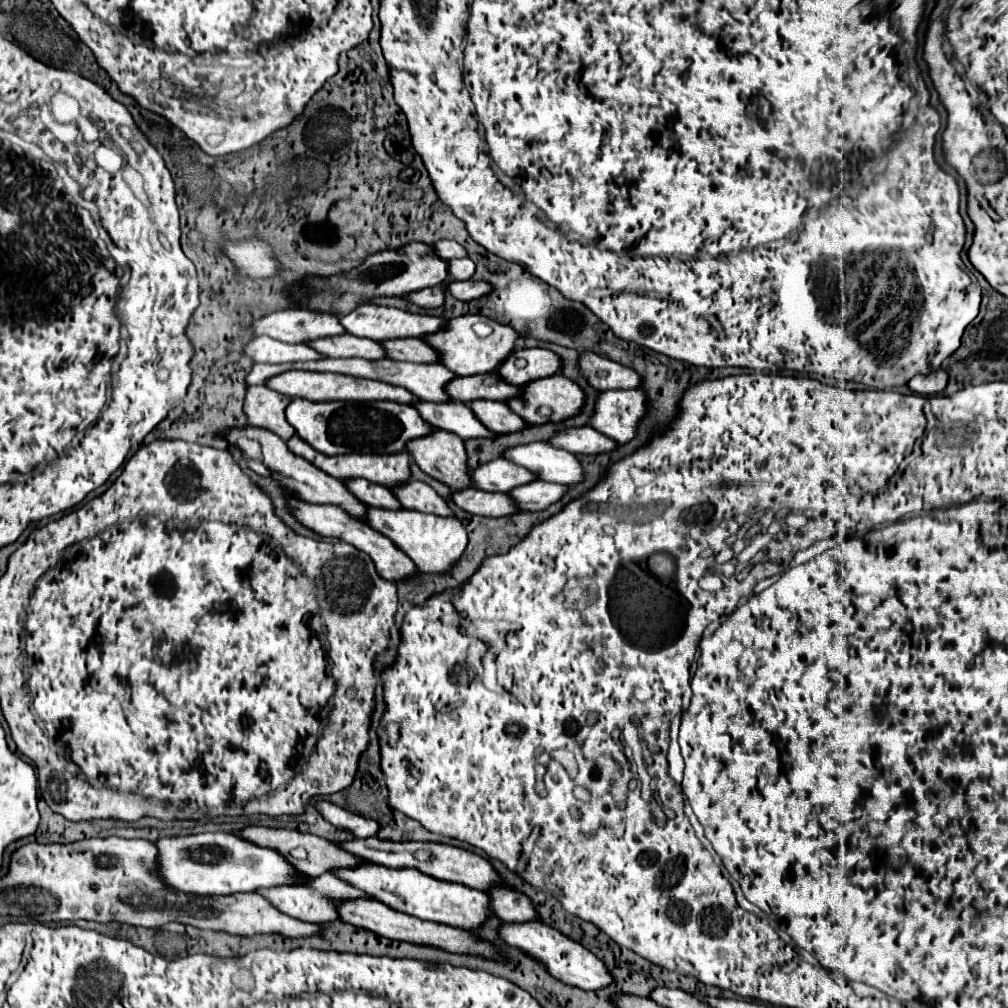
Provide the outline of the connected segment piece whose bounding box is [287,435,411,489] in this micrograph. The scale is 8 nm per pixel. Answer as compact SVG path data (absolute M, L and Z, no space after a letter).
M293 435L289 441L287 441L287 447L291 453L295 453L297 457L303 457L305 461L313 463L317 469L325 471L327 475L339 479L339 481L347 481L347 479L367 479L371 483L377 483L377 485L383 485L387 489L395 489L403 483L407 483L411 479L411 471L409 471L409 455L407 453L399 453L399 455L323 455L323 453L317 453L311 445L307 445L305 441L301 441L301 437Z

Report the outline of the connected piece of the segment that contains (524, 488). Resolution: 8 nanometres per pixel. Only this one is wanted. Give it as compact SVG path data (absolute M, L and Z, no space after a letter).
M533 481L529 485L521 485L521 489L513 489L511 497L517 497L521 511L543 511L549 505L557 503L565 493L567 485L547 483L547 481Z

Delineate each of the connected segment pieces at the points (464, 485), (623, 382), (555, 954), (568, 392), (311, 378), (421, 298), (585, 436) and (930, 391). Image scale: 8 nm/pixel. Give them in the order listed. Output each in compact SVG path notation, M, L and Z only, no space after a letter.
M439 429L433 433L433 437L421 437L421 441L413 441L413 445L409 445L409 453L421 471L445 483L449 489L463 491L473 487L467 451L457 435L443 433Z
M583 353L579 367L581 373L587 377L587 381L599 391L641 387L641 375L635 373L631 367L625 367L611 359L603 359L593 353Z
M505 923L501 927L501 937L507 945L519 947L527 955L539 959L553 977L557 977L559 981L563 981L567 985L579 987L583 991L599 991L613 983L613 977L611 977L607 965L597 955L593 955L589 949L585 949L577 941L565 937L563 933L559 933L557 929L553 929L545 923L521 923L521 925Z
M553 375L543 381L533 381L525 385L523 395L509 401L509 407L531 425L545 425L545 423L559 423L577 417L583 409L583 403L585 403L585 393L575 381L567 379L565 375Z
M287 371L283 375L277 375L269 379L267 387L273 387L275 391L295 399L309 399L309 401L395 401L395 403L407 403L413 405L421 401L417 395L409 393L403 387L395 387L383 381L371 381L371 379L357 379L349 375L337 375L337 373L311 373L311 371Z
M427 287L427 289L421 289L421 291L415 291L407 297L411 303L419 305L419 307L425 307L425 309L435 309L435 307L441 307L443 301L445 301L445 295L441 291L441 287Z
M579 427L579 429L567 429L553 437L549 441L551 445L571 451L575 455L599 455L599 453L611 453L617 449L617 441L609 439L607 435L595 431L593 427Z
M937 369L929 375L917 375L913 377L909 383L909 389L917 395L925 395L925 397L931 397L931 395L937 395L945 389L947 385L947 373L943 369Z

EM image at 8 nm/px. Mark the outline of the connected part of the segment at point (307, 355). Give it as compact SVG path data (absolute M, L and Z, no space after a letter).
M255 337L247 347L245 353L249 357L253 357L255 363L293 363L293 361L317 361L317 359L325 359L325 355L321 355L319 351L315 351L313 347L305 345L305 343L283 343L271 337Z

